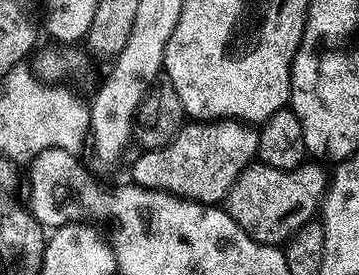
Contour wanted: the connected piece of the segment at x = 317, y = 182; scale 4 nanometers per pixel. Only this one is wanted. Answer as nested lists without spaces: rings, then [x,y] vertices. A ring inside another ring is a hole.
[[[252,163],[247,170],[233,183],[225,198],[225,208],[231,218],[239,224],[254,241],[262,245],[278,245],[290,241],[291,237],[305,224],[309,223],[320,212],[324,197],[327,196],[329,173],[322,164],[304,163],[296,169],[274,169],[262,163]]]

